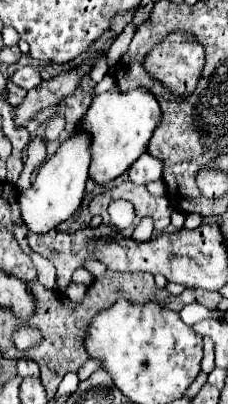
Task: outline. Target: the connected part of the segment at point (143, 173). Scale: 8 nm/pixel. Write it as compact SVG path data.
M143 153L143 157L139 157L131 169L129 169L129 179L133 183L149 183L149 181L157 181L161 179L161 171L163 165L159 159L151 157L149 153Z

